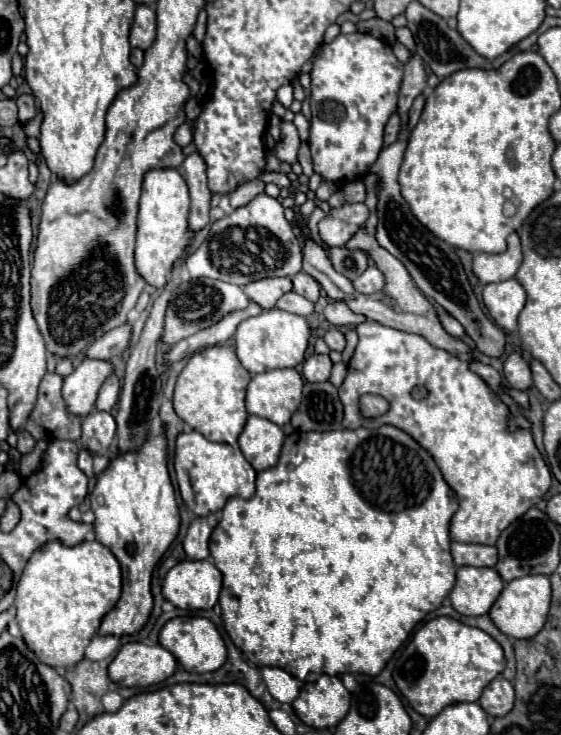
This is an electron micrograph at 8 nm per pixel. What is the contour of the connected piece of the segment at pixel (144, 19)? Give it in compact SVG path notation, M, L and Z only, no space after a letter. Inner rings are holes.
M138 4L130 28L130 46L146 50L156 38L156 12L146 4Z

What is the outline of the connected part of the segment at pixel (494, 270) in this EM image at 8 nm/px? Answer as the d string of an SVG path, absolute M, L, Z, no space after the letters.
M518 234L508 236L508 250L502 254L476 254L472 270L482 284L502 282L514 278L518 266L522 264L522 248Z

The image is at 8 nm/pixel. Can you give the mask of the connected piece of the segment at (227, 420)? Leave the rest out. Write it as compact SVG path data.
M210 346L196 352L176 380L174 410L176 414L212 442L226 442L236 446L236 440L246 424L248 412L244 408L246 386L250 372L236 360L236 352L228 346Z

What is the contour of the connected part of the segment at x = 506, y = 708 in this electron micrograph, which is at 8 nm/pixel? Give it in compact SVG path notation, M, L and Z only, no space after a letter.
M498 676L496 680L492 680L484 688L478 704L490 716L506 716L512 710L512 704L514 704L514 688L512 688L512 684L504 676Z

